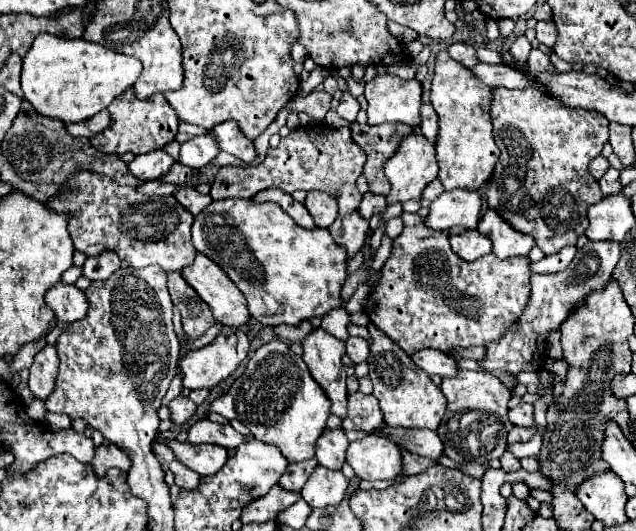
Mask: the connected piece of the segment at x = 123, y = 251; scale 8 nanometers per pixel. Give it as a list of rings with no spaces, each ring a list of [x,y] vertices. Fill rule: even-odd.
[[[80,171],[74,177],[66,179],[60,185],[60,195],[50,197],[44,201],[44,205],[54,211],[54,213],[68,213],[68,231],[74,241],[74,251],[84,253],[86,257],[96,257],[104,251],[116,253],[126,265],[130,267],[148,267],[148,265],[160,265],[166,273],[170,271],[180,271],[182,267],[190,265],[196,249],[190,239],[190,227],[194,217],[176,203],[172,195],[168,197],[158,197],[158,195],[144,195],[138,191],[138,187],[122,187],[108,175],[98,175],[92,171]]]

